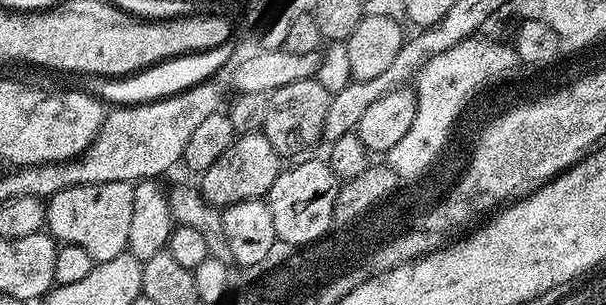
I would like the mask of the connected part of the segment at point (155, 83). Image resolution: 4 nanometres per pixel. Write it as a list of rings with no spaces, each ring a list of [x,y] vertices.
[[[229,40],[221,46],[211,48],[211,50],[193,52],[190,55],[177,55],[175,58],[154,63],[130,76],[116,79],[112,79],[110,76],[70,72],[66,76],[68,81],[66,84],[72,90],[88,91],[94,98],[99,98],[107,103],[109,101],[113,103],[111,105],[132,106],[139,103],[160,102],[173,95],[181,94],[196,84],[210,80],[213,74],[230,61],[235,51],[234,45],[235,43]]]

